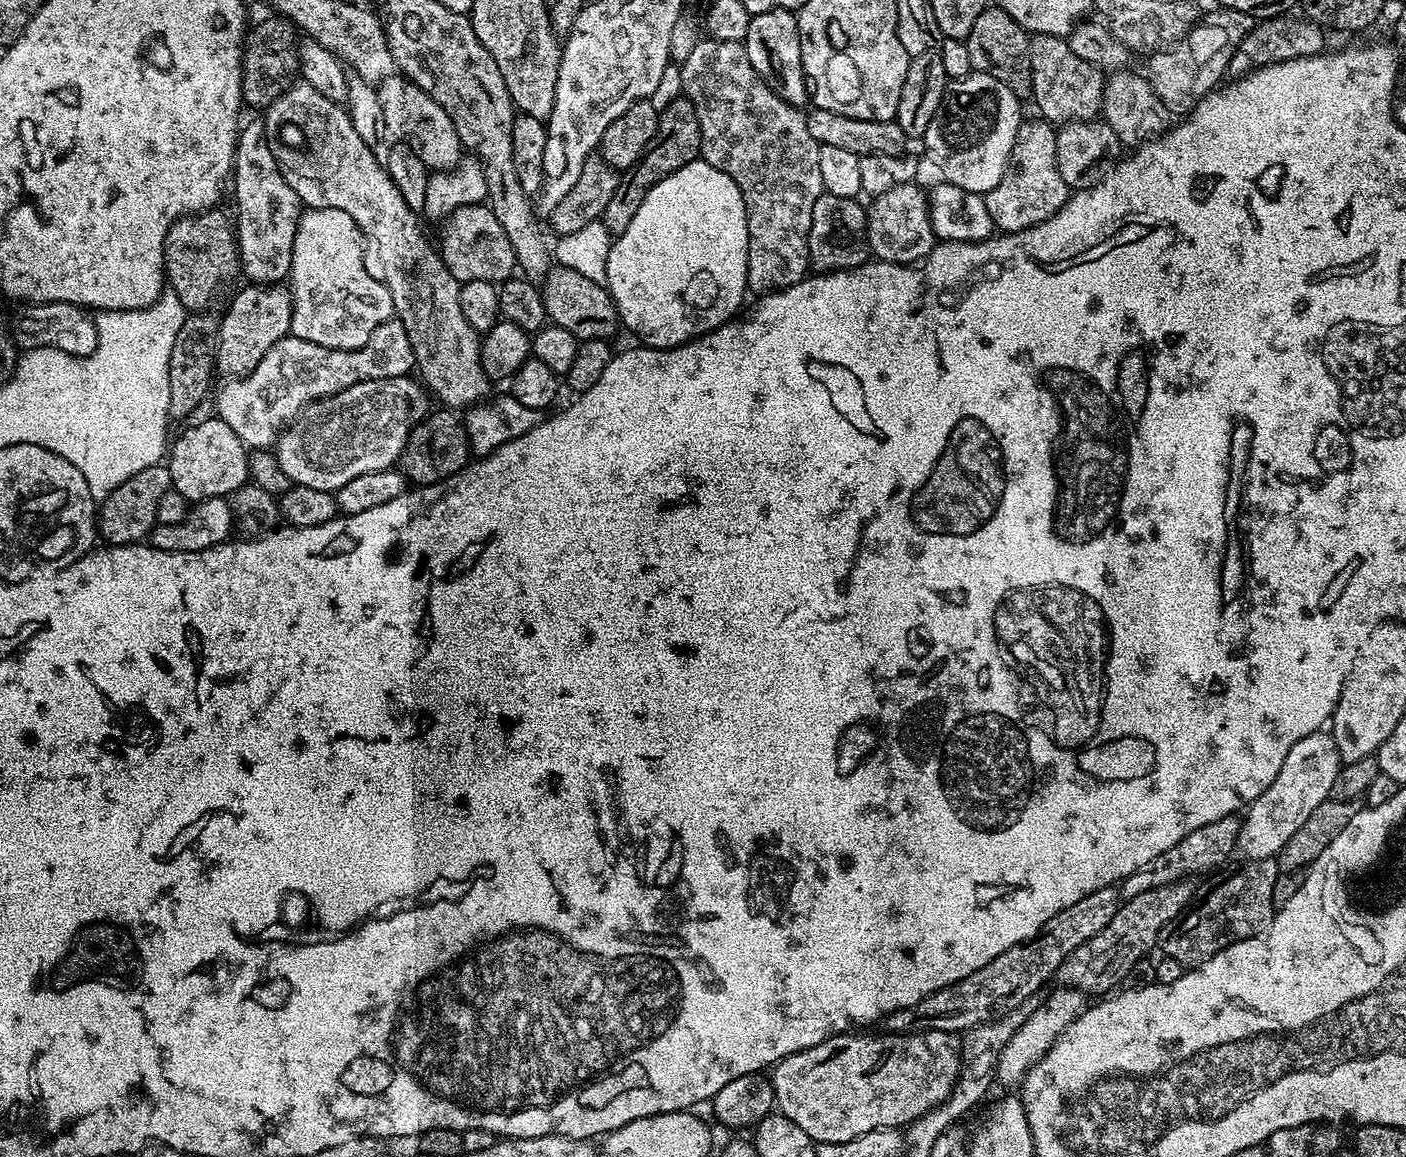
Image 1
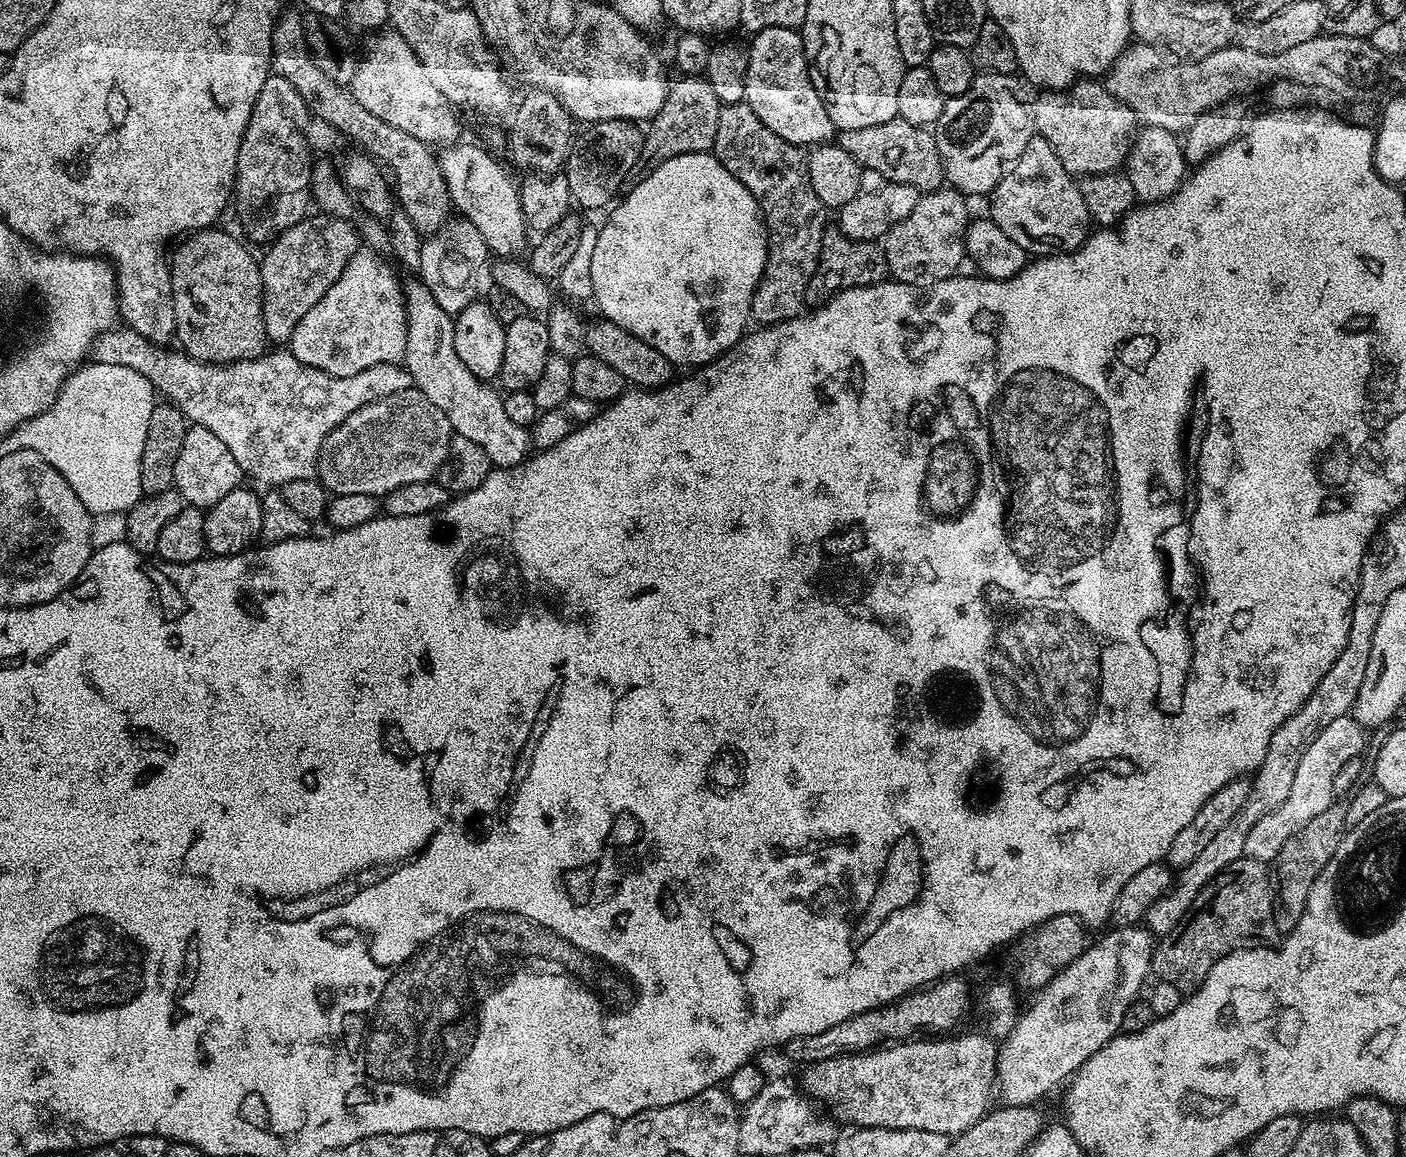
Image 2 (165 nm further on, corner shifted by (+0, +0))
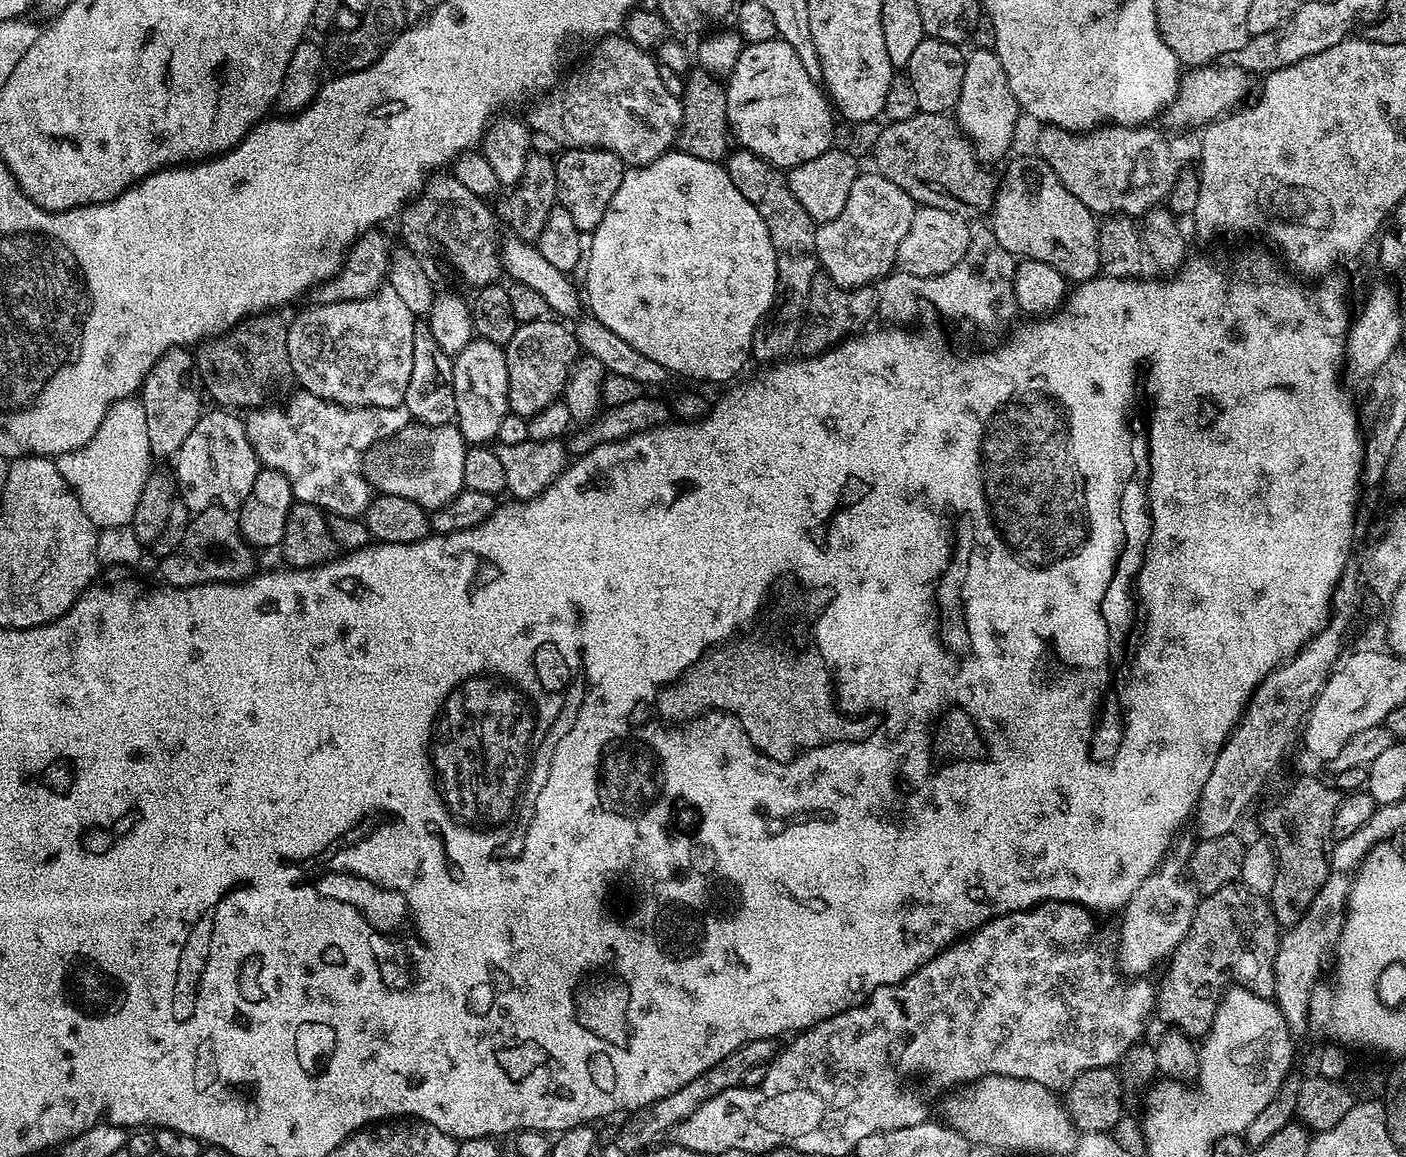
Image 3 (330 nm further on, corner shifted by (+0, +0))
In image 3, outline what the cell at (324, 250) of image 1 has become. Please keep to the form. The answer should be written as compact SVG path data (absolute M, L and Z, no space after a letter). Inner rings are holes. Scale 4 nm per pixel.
M391 286L381 287L372 296L367 296L361 300L347 300L346 302L334 302L333 304L316 304L305 312L300 312L296 317L291 317L288 325L288 361L292 367L292 374L295 383L303 391L314 394L323 400L329 400L335 404L341 404L347 408L393 408L403 404L406 386L410 383L410 374L413 369L413 341L414 330L417 324L417 317L412 315L410 306L398 298L398 294Z

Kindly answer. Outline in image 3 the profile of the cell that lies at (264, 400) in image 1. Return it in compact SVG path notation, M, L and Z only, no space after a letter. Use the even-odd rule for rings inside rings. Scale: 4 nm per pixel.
M303 390L293 391L281 404L284 404L281 408L251 409L243 417L244 429L261 465L277 468L286 474L292 484L292 495L299 503L313 504L334 516L363 517L374 498L374 489L366 475L366 454L413 423L410 410L406 410L403 404L393 408L347 408Z

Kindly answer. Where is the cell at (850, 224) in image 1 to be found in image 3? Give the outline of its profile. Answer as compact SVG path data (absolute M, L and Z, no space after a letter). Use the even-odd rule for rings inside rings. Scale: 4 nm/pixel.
M823 270L817 271L810 286L806 319L800 326L798 352L801 357L818 356L822 352L863 333L873 319L877 319L880 310L880 294L875 287L845 290L838 287ZM868 324L868 325L867 325Z

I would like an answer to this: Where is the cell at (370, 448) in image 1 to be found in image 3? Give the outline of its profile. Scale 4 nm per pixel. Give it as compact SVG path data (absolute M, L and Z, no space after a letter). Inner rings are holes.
M413 422L367 453L368 483L377 493L410 498L410 502L418 502L426 510L444 508L465 489L462 469L468 450L469 445L455 423L432 428Z

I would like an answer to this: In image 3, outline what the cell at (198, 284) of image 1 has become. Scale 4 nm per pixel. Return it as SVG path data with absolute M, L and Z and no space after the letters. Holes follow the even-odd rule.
M269 310L260 313L259 316L249 319L247 322L235 327L231 332L205 340L195 349L196 369L200 372L200 378L204 382L204 391L209 397L217 400L217 405L228 410L251 410L265 407L271 396L284 398L293 391L294 377L292 367L288 361L288 325L287 319L280 317L281 313Z

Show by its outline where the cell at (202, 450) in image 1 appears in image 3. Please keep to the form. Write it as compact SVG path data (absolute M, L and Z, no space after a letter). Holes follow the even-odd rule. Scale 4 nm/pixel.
M208 410L201 415L198 426L190 430L186 442L182 442L174 457L179 499L193 513L204 508L243 504L250 490L254 490L254 480L262 467L244 429L243 419L228 410L216 411L220 412Z

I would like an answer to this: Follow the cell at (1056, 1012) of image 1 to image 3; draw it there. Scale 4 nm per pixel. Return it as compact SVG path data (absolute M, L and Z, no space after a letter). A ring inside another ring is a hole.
M1173 847L1168 855L1160 861L1159 868L1152 872L1138 890L1134 890L1134 898L1130 898L1128 905L1122 910L1124 921L1120 924L1120 956L1118 964L1129 977L1140 978L1159 962L1171 957L1177 946L1186 938L1190 930L1190 922L1194 922L1196 905L1198 903L1198 889L1186 875L1186 869L1190 859L1189 849L1186 847Z

